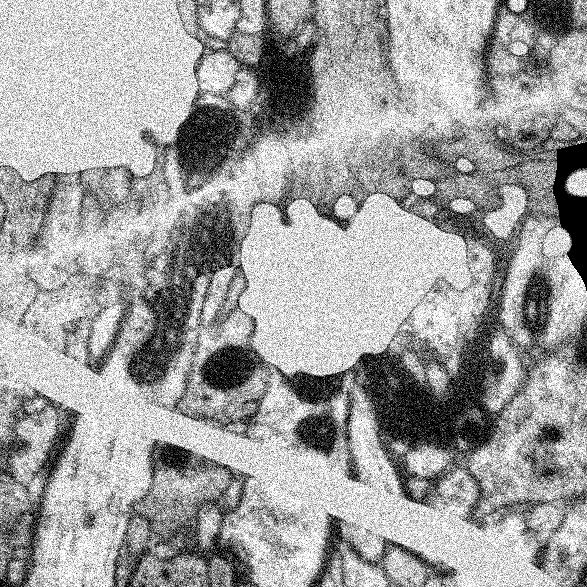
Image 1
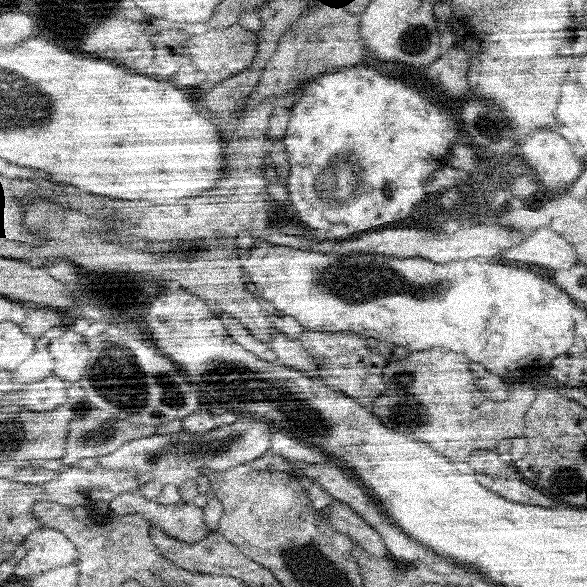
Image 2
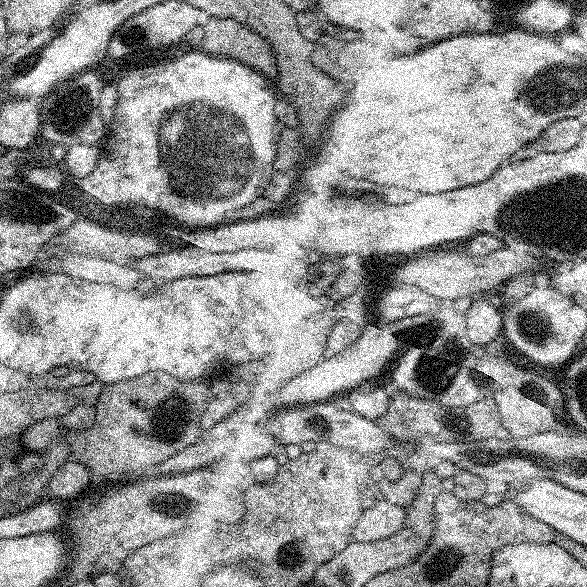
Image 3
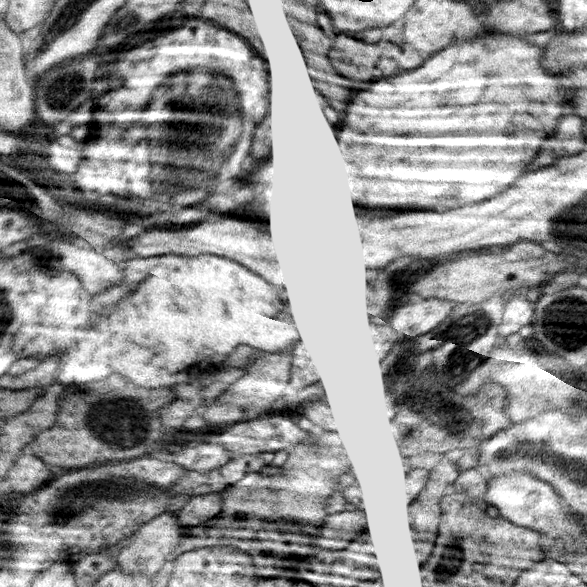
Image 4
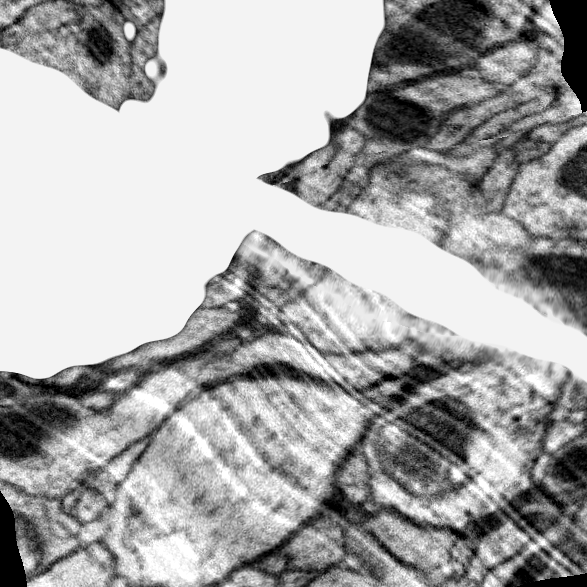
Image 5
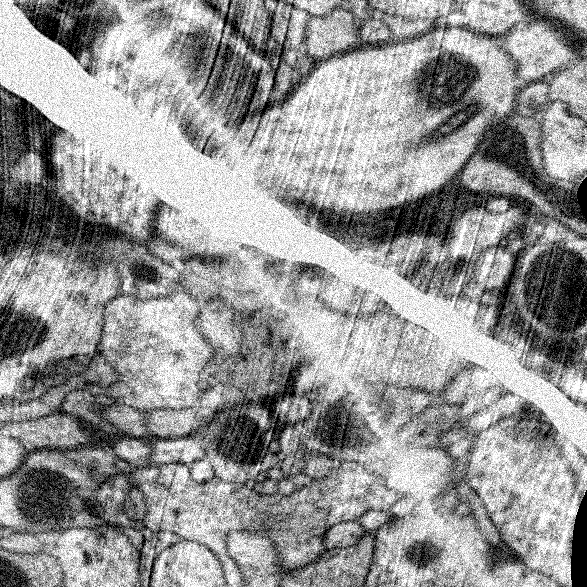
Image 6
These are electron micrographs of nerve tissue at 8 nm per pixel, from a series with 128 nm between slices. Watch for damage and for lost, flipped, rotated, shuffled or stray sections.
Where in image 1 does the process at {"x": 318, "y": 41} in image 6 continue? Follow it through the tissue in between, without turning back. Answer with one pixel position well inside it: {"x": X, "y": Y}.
{"x": 521, "y": 126}

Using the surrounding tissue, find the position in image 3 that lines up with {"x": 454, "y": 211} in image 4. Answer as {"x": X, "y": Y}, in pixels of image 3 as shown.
{"x": 412, "y": 201}

